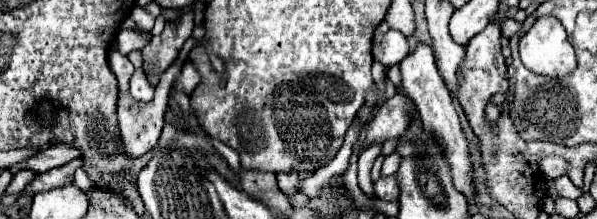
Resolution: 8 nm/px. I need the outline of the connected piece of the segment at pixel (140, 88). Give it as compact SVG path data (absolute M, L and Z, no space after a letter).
M136 70L134 72L134 76L130 80L130 92L132 92L132 98L138 100L138 102L150 102L152 100L154 90L152 90L152 86L146 80L144 70Z

